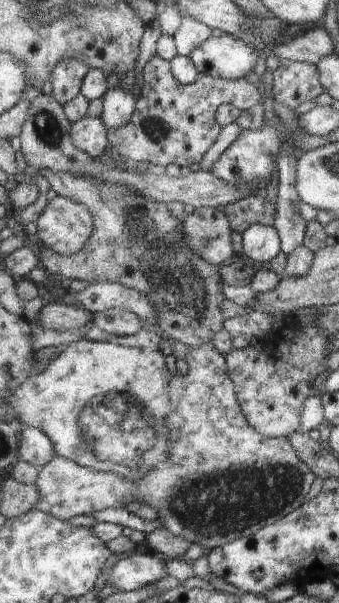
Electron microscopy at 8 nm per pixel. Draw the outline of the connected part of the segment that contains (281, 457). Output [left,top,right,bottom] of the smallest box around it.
[35,342,314,550]

